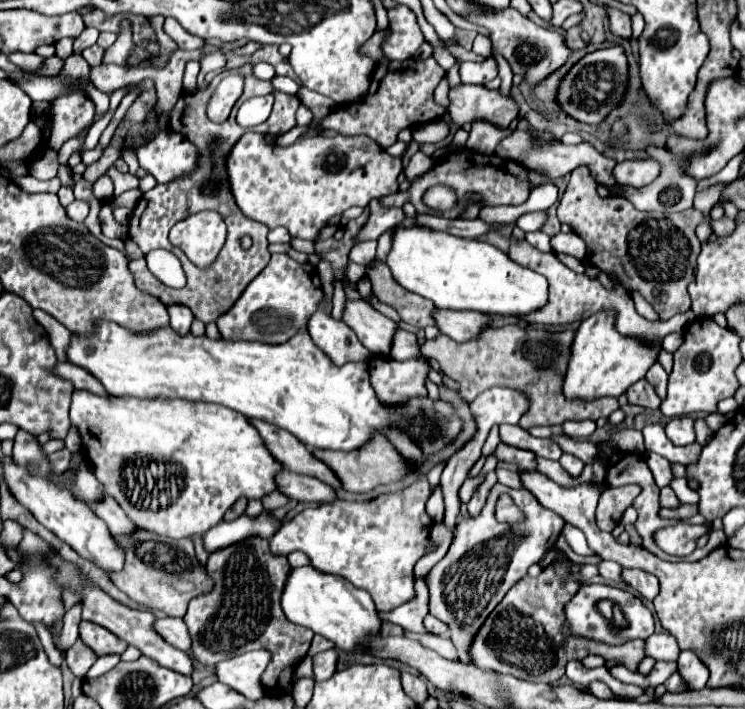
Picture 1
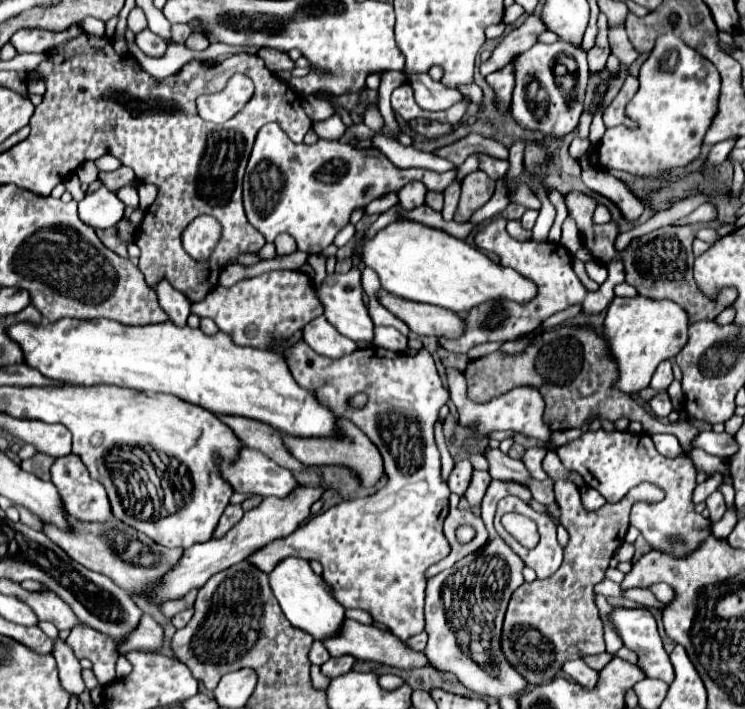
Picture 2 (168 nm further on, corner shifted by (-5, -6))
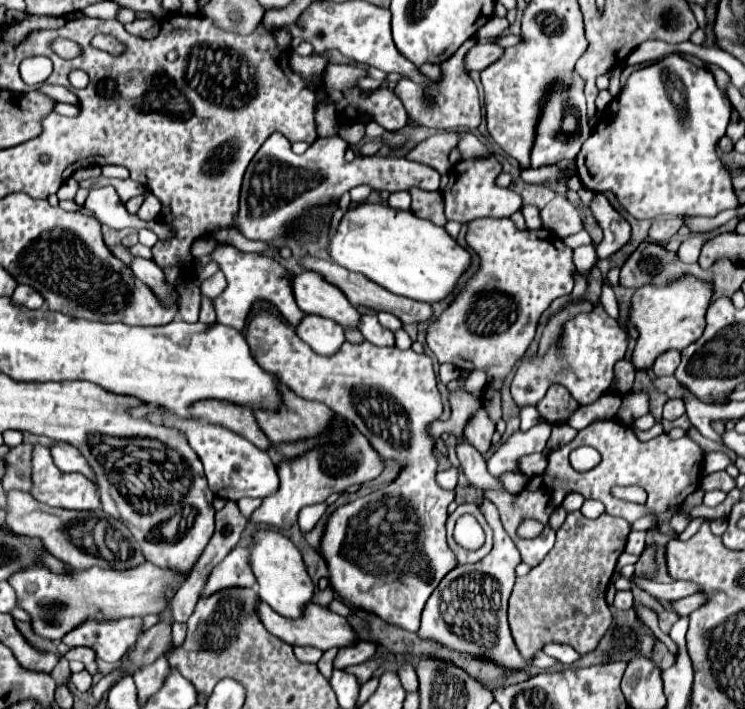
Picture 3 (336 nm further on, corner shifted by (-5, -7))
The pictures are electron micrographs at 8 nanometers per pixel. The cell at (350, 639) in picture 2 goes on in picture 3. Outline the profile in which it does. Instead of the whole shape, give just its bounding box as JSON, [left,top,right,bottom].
[256,599,354,651]

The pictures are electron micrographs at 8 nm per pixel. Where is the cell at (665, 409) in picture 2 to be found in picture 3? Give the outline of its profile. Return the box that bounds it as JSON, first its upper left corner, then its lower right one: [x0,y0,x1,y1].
[664,399,686,421]

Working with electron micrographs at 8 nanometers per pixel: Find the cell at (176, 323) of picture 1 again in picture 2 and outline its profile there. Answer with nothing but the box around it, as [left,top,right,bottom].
[156,280,192,326]

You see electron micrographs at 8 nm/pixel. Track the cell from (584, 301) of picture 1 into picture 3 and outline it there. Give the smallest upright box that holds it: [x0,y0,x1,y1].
[426,219,574,391]

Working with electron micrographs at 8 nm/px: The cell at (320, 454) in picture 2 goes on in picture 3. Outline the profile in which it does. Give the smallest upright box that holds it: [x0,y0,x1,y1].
[254,383,332,443]

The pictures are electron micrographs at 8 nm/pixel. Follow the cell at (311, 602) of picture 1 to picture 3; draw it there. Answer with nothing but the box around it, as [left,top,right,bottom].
[248,529,314,615]

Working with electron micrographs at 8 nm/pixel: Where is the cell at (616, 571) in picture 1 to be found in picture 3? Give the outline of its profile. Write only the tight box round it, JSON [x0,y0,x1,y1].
[674,593,708,615]

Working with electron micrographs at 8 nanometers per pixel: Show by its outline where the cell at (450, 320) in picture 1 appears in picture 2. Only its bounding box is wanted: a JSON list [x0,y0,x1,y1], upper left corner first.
[380,290,466,338]

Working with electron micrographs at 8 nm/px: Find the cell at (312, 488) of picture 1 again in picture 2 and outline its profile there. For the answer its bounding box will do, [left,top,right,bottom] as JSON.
[222,448,300,498]

